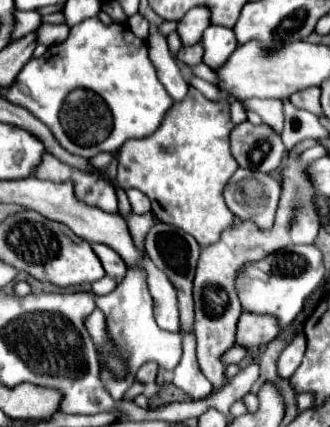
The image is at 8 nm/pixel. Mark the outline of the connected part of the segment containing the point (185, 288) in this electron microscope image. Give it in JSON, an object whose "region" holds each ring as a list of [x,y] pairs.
{"region":[[[157,222],[145,240],[145,250],[149,254],[149,258],[153,260],[153,264],[167,274],[167,278],[173,282],[173,286],[177,288],[177,296],[179,296],[179,312],[181,312],[181,328],[183,330],[193,330],[193,296],[191,296],[191,288],[193,288],[193,276],[195,276],[195,266],[199,260],[199,244],[195,242],[195,238],[191,238],[187,232],[177,230],[175,226]]]}

